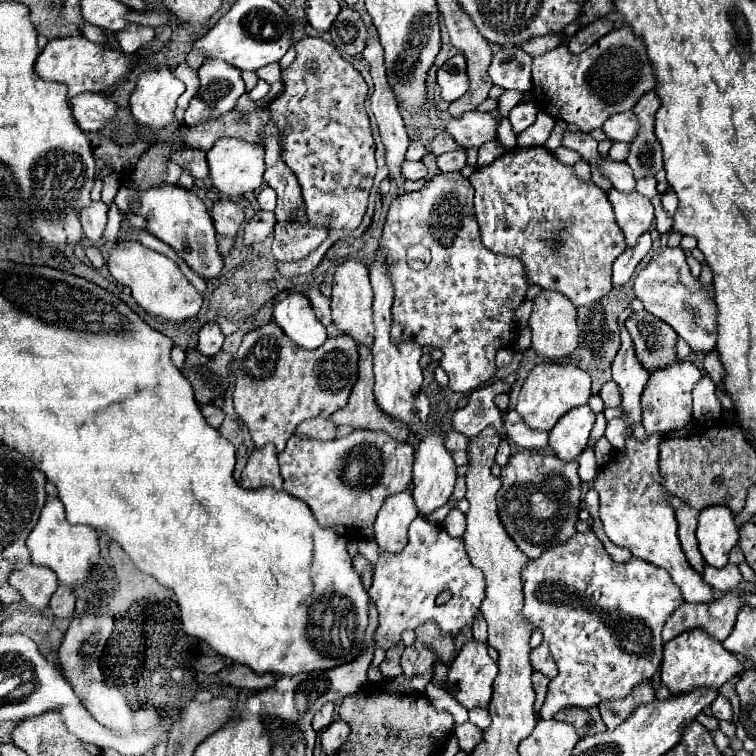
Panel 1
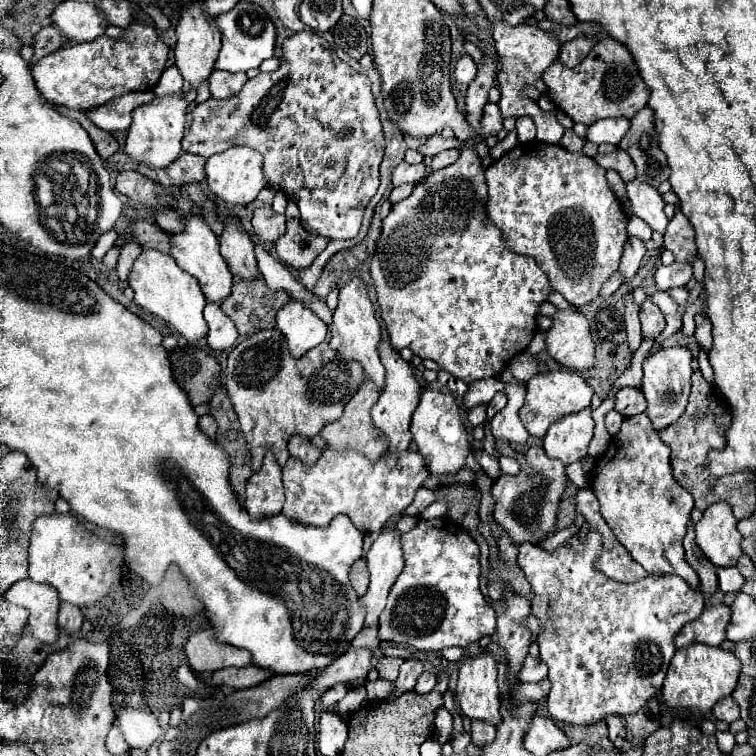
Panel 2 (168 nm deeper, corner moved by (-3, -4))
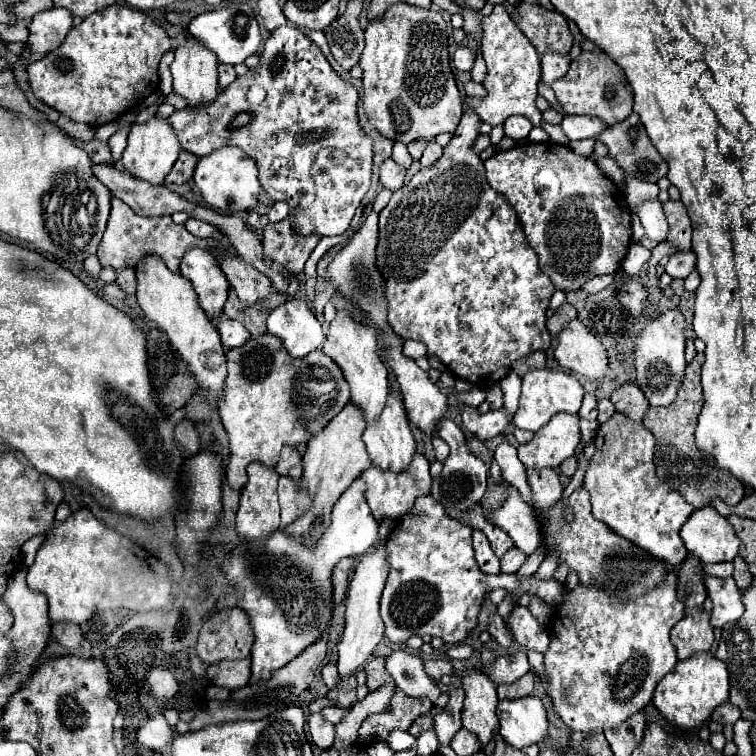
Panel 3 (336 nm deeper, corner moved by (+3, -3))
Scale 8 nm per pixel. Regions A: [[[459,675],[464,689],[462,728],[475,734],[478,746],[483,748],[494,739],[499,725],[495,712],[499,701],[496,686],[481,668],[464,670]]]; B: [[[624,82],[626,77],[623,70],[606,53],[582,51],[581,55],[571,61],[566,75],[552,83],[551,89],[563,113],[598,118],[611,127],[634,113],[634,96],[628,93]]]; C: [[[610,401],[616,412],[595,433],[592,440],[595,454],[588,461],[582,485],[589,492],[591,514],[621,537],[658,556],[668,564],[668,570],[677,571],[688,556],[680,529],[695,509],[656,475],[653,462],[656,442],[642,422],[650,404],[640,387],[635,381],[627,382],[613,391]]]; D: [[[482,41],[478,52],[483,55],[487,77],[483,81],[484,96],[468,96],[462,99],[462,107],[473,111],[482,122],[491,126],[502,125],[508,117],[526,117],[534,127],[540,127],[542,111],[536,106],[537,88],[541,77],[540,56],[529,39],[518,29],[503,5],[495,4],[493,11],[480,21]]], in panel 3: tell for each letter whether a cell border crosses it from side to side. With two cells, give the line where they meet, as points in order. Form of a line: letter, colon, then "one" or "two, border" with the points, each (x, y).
A: one
B: one
C: two, border (616, 412), (622, 412), (641, 422)
D: one

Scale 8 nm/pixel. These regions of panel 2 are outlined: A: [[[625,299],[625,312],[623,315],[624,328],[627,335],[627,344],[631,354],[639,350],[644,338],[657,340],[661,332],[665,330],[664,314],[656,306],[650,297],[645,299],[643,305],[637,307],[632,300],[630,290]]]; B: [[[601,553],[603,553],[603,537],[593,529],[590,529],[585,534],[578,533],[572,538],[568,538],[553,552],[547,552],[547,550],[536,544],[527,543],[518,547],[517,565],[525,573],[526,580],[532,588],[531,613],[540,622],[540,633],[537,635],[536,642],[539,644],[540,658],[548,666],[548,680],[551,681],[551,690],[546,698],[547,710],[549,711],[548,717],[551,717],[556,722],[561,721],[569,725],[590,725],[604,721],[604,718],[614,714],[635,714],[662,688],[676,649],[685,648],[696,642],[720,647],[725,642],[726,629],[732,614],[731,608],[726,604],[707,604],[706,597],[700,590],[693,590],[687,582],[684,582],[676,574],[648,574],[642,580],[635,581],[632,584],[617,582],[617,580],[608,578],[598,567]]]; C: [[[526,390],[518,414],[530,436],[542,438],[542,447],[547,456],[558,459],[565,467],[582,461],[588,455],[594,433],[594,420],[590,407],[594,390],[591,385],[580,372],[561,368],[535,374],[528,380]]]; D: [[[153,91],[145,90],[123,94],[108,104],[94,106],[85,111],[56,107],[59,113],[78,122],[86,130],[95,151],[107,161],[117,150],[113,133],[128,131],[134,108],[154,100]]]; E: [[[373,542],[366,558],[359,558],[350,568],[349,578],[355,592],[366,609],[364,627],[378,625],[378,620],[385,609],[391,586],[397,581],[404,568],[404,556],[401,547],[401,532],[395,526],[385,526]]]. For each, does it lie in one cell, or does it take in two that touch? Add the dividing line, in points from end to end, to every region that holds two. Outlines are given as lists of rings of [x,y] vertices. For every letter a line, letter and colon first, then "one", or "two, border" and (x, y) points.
A: two, border (640, 307), (637, 315), (643, 338)
B: two, border (707, 604), (697, 617), (688, 621), (674, 636), (673, 642), (676, 648)
C: two, border (589, 407), (583, 407), (576, 412), (557, 419), (546, 430), (543, 439)
D: two, border (84, 111), (83, 113), (99, 128), (112, 133)
E: two, border (366, 558), (369, 581), (366, 592), (360, 597)

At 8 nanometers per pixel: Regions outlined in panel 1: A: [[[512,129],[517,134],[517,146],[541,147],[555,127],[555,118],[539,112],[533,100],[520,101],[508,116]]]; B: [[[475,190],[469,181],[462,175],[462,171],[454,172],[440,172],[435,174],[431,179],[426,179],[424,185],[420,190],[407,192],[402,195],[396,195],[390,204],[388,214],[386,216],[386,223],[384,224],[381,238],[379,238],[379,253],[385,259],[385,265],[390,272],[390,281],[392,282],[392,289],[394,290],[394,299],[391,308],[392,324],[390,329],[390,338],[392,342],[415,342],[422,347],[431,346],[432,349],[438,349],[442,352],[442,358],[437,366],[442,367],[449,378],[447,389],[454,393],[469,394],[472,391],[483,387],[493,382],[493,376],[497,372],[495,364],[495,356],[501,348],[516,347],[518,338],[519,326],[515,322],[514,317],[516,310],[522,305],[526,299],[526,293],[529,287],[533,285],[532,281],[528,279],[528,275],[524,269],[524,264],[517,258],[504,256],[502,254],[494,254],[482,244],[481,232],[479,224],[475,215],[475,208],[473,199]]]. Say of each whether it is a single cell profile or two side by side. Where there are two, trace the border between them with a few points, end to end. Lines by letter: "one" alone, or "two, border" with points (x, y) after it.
A: two, border (538, 110), (535, 120), (517, 135)
B: one

